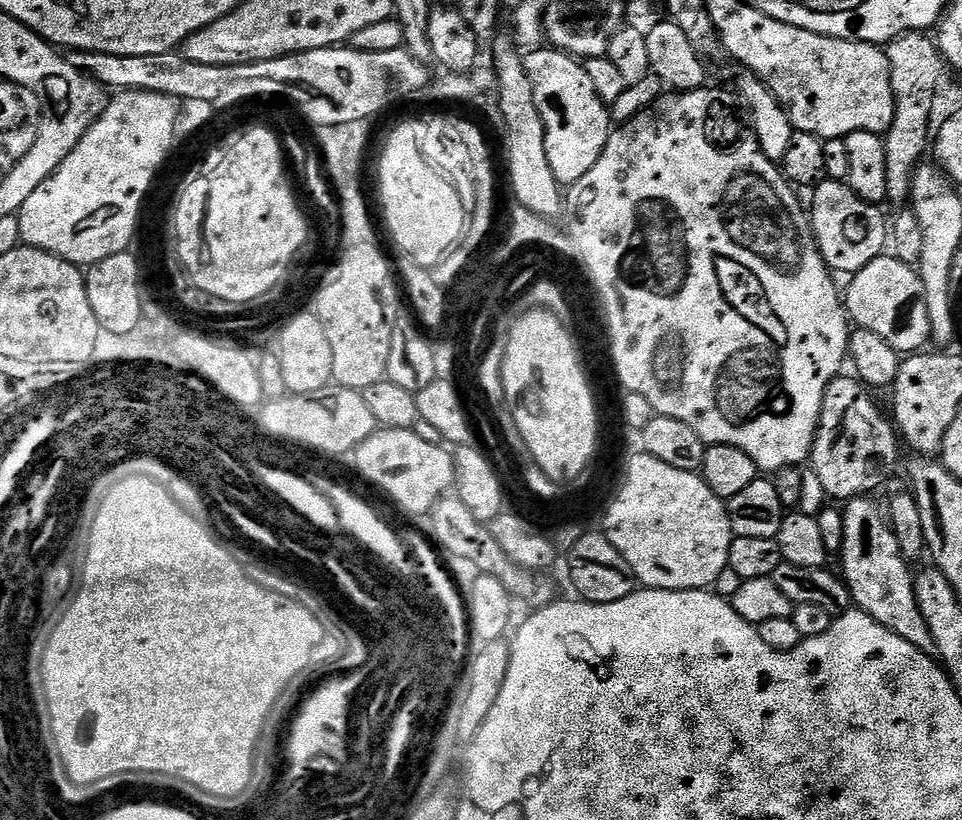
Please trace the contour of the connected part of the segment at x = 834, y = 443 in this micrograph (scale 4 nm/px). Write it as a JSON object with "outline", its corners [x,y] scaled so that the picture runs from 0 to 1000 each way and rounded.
{"outline":[[[886,456],[870,459],[857,478],[852,518],[844,541],[842,574],[850,578],[858,606],[873,610],[869,612],[902,605],[910,595],[917,594],[936,556],[938,541],[928,513],[915,504],[905,482],[907,479]]]}

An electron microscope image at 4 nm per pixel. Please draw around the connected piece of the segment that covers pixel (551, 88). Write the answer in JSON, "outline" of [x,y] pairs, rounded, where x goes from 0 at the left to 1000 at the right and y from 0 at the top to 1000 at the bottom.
{"outline":[[[562,56],[545,68],[545,78],[549,82],[555,105],[555,124],[559,124],[559,139],[563,139],[568,159],[568,188],[572,207],[576,207],[576,217],[583,227],[600,224],[605,212],[609,212],[609,207],[613,207],[617,198],[622,198],[622,188],[626,188],[632,163],[638,155],[633,128],[628,127],[626,120],[622,120],[622,110],[617,110],[617,100],[613,100],[613,90],[609,90],[606,77],[589,63],[574,56]]]}

